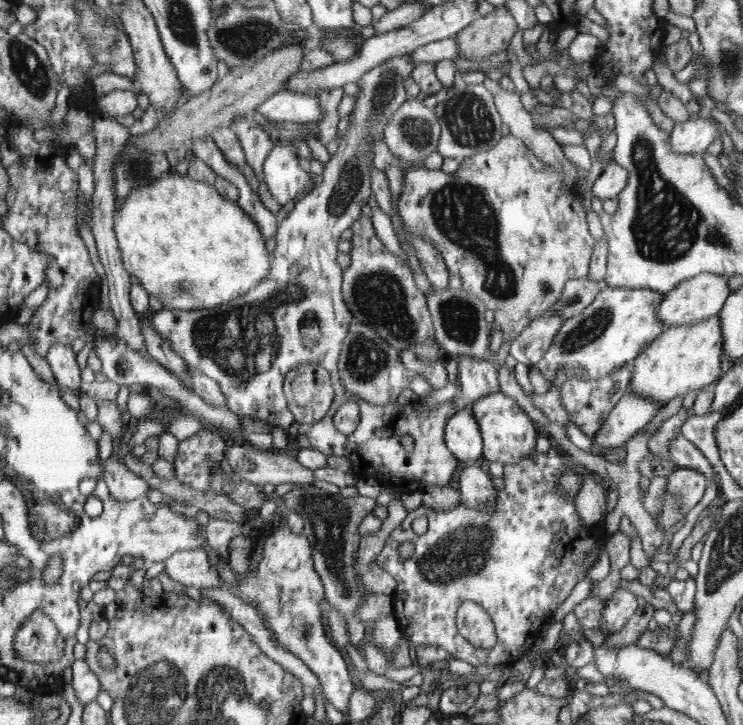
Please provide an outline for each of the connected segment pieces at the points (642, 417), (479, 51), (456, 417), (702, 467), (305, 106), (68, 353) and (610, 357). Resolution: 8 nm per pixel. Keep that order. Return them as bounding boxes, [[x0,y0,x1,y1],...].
[[590,390,664,450],[455,6,518,60],[444,405,483,464],[669,434,714,482],[258,90,325,124],[46,345,82,396],[536,286,665,383]]

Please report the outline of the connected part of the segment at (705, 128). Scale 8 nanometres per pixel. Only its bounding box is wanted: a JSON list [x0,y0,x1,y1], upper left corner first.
[670,118,721,155]

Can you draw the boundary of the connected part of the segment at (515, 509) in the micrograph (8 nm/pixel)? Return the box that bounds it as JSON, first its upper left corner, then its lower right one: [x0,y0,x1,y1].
[376,445,613,666]

